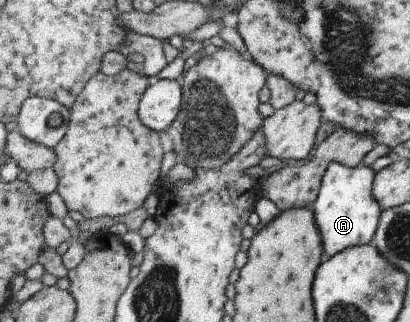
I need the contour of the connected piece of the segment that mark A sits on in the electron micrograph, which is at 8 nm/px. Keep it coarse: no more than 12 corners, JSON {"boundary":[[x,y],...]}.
{"boundary":[[362,163],[325,168],[311,202],[321,260],[371,243],[381,212]]}

